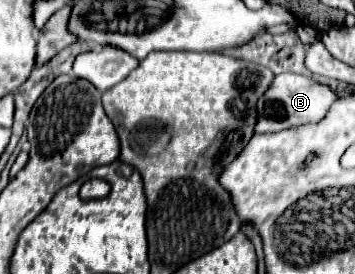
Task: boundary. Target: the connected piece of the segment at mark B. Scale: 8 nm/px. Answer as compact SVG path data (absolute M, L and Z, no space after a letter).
M281 73L271 81L271 85L263 93L263 97L259 97L257 123L253 129L255 129L255 133L267 133L267 131L283 131L293 125L315 123L315 121L323 119L323 115L329 111L329 107L335 99L337 97L329 87L315 83L311 77L295 75L295 73Z

